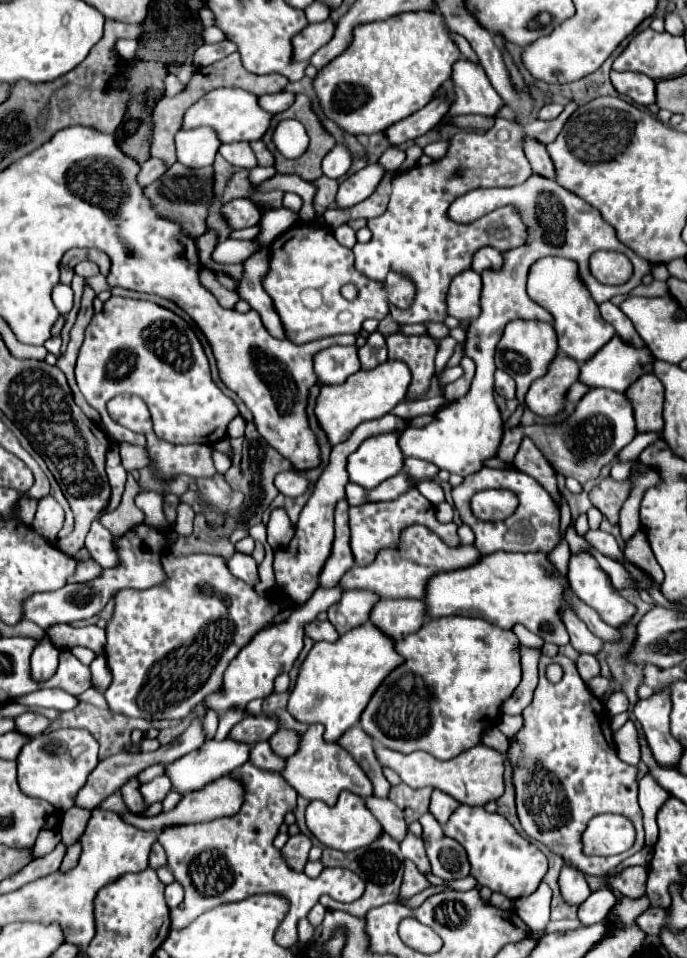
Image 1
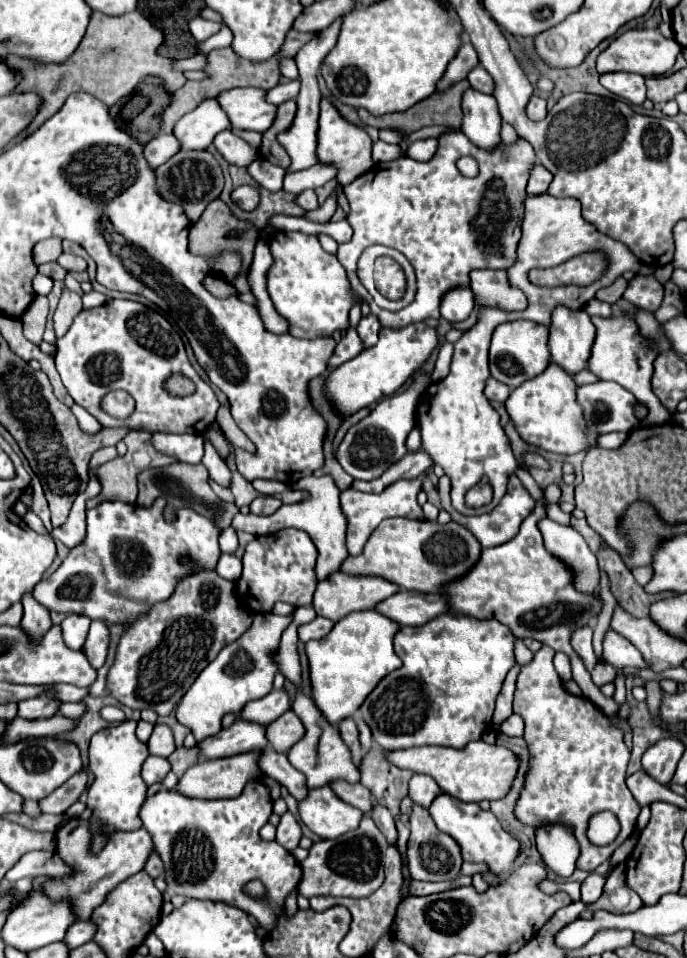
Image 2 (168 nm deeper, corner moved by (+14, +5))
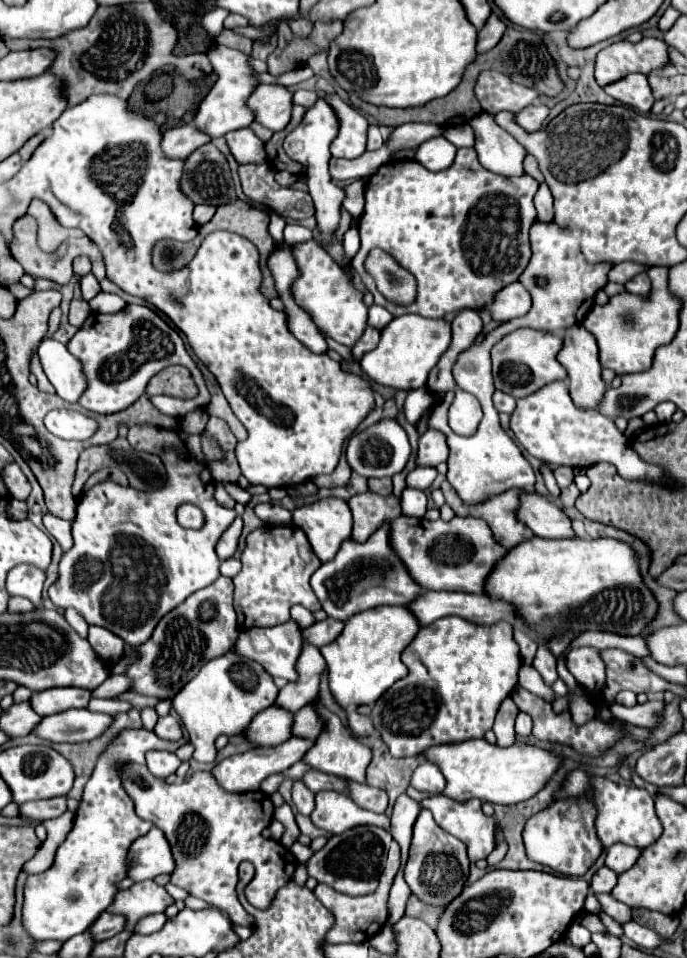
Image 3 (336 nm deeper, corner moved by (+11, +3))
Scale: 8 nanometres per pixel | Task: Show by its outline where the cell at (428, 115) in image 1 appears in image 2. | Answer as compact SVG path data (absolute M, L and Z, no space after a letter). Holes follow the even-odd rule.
M466 41L466 43L460 47L458 55L450 61L444 79L438 83L438 89L444 89L444 85L448 85L448 81L460 81L460 79L464 79L466 73L470 73L478 63L480 63L480 61L478 61L476 49Z

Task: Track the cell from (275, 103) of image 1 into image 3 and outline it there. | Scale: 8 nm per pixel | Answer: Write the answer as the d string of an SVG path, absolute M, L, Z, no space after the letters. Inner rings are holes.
M297 89L297 91L293 93L293 103L297 103L297 105L303 105L303 107L311 107L315 101L317 101L317 93L313 93L313 91Z

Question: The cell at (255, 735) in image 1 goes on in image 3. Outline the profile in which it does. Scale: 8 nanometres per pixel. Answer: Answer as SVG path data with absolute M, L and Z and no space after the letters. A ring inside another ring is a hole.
M303 643L303 651L301 657L297 661L297 671L299 671L299 679L295 683L287 683L277 699L275 705L283 707L285 711L299 711L303 705L311 703L317 697L319 691L319 675L325 669L325 659L321 657L319 649Z

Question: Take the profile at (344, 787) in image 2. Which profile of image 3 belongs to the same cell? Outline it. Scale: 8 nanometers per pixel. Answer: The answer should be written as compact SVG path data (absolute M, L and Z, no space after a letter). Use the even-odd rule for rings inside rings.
M313 769L303 775L303 783L313 793L319 793L319 791L325 791L325 789L347 793L347 781L345 779L335 777L335 775L327 775L327 773L321 773L321 771L313 771Z

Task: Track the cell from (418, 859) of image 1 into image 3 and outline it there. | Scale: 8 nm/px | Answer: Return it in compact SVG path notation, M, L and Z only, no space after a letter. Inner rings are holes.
M349 783L349 797L363 809L367 811L375 811L375 813L385 813L387 809L387 793L383 789L375 789L375 787L369 787L369 785L361 785L361 783Z

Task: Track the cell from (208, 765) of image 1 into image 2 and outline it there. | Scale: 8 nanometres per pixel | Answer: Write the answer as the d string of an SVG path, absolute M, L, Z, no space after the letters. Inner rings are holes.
M238 717L228 729L222 729L220 733L216 733L216 737L208 737L208 741L202 741L198 745L204 759L220 759L246 751L262 751L264 747L268 747L266 727Z

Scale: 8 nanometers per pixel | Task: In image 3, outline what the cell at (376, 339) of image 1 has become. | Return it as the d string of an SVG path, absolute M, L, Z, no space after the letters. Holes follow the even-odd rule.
M371 305L369 307L369 319L367 319L367 325L375 327L375 329L383 329L389 321L391 321L391 313L379 305Z

